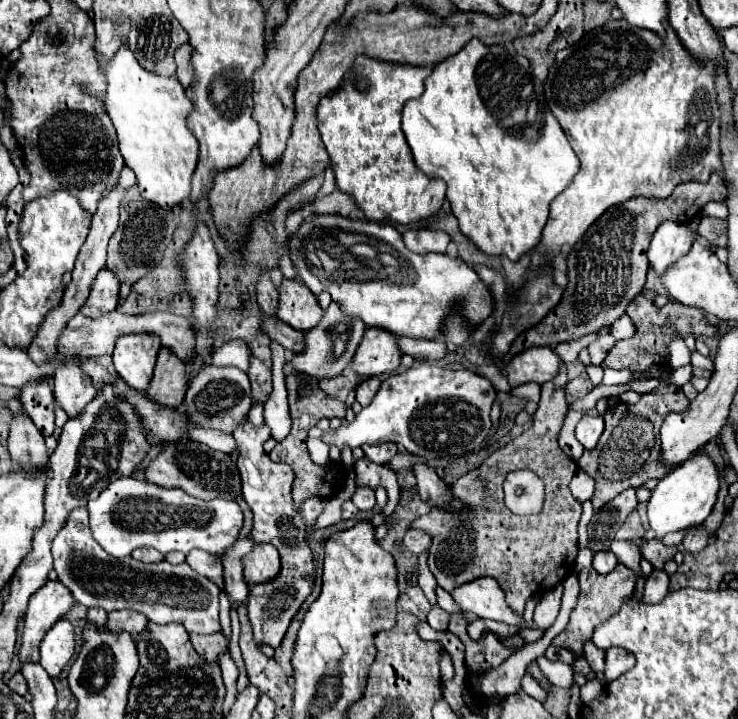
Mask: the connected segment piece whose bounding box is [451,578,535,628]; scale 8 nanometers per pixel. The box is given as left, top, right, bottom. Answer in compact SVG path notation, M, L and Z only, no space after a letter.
M481 578L469 584L463 584L461 588L455 588L451 596L455 604L461 608L461 612L465 614L475 614L477 618L497 620L497 622L505 622L505 624L521 626L521 628L535 626L535 624L525 624L523 616L517 616L505 604L505 594L499 588L497 580L493 578Z

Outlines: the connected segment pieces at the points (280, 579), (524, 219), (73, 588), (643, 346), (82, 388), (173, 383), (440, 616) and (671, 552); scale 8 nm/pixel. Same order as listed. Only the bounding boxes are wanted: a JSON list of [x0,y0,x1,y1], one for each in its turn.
[[233,422,327,650],[403,40,579,262],[53,508,221,634],[603,294,715,372],[53,356,95,416],[145,348,187,408],[427,606,449,630],[637,540,677,568]]

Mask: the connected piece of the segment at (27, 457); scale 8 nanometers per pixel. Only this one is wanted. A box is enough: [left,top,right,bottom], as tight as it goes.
[9,414,49,470]

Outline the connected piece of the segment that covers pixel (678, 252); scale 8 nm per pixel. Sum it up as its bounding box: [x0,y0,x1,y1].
[647,222,695,272]

